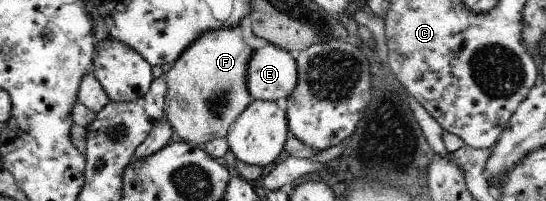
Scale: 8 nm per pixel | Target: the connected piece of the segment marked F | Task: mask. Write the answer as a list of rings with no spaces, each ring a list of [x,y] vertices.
[[[241,25],[201,34],[183,54],[165,69],[167,84],[165,117],[178,140],[202,147],[231,132],[231,125],[253,102],[247,88],[247,62],[251,62],[253,48],[243,40]]]

